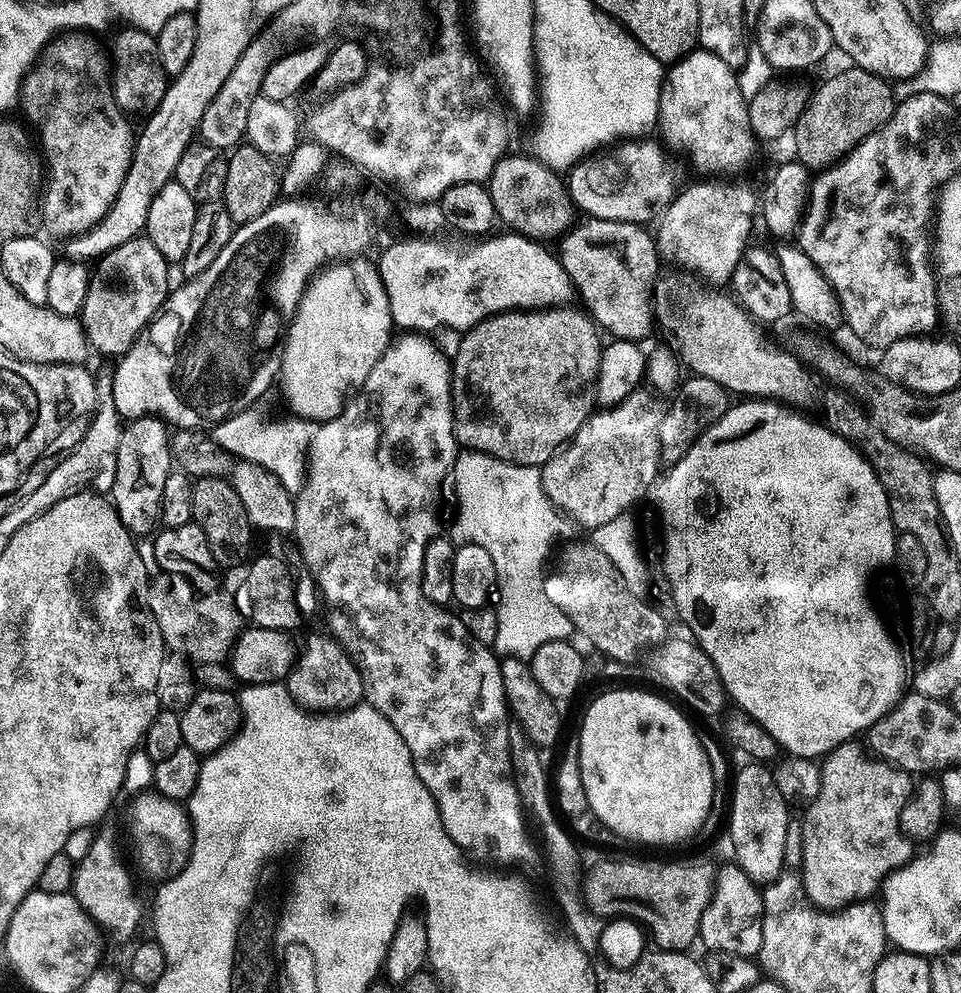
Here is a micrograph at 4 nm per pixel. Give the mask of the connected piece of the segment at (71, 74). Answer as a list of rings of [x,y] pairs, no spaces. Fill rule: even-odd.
[[[68,30],[49,40],[25,73],[18,97],[19,107],[24,107],[25,118],[40,131],[39,147],[46,165],[46,187],[38,208],[42,224],[54,235],[64,236],[63,238],[75,238],[82,232],[89,232],[107,215],[132,166],[134,128],[132,132],[132,124],[128,121],[131,119],[116,101],[109,53],[105,45],[103,48],[92,36],[95,35],[84,30]]]

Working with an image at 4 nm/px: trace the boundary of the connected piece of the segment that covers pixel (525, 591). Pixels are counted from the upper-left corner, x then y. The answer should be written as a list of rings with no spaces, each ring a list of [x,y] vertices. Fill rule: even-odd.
[[[464,450],[456,457],[456,464],[452,467],[450,480],[454,485],[454,488],[456,484],[456,496],[460,499],[460,513],[456,516],[456,532],[461,536],[459,539],[466,544],[486,546],[486,550],[490,550],[490,558],[494,558],[494,566],[496,567],[496,588],[498,589],[498,596],[500,592],[500,604],[497,603],[495,605],[496,617],[498,618],[498,634],[494,638],[491,647],[494,649],[497,657],[503,658],[506,656],[513,656],[519,660],[531,661],[534,651],[538,650],[539,646],[544,645],[548,641],[569,639],[575,633],[575,628],[570,622],[570,618],[567,618],[566,614],[562,613],[561,608],[554,605],[554,602],[551,602],[550,598],[547,597],[544,584],[544,577],[546,575],[546,568],[543,568],[544,562],[556,538],[560,534],[560,519],[562,518],[559,509],[553,504],[552,500],[546,494],[545,488],[542,486],[540,468],[531,468],[530,466],[522,466],[521,464],[511,464],[505,460],[487,456],[485,452]]]

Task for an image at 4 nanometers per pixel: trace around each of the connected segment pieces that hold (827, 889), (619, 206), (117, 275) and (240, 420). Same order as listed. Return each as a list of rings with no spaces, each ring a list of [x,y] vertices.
[[[863,743],[839,744],[820,764],[818,794],[806,805],[802,831],[802,883],[804,895],[821,910],[839,910],[877,895],[884,880],[895,868],[907,864],[914,855],[913,841],[900,831],[904,803],[914,792],[914,780],[901,768],[866,751]]]
[[[632,138],[617,143],[581,160],[567,173],[568,193],[585,217],[644,226],[649,223],[647,220],[655,221],[664,215],[676,198],[678,183],[664,157],[665,149],[655,139],[648,139],[652,138]]]
[[[141,234],[130,242],[122,242],[105,256],[99,257],[91,269],[92,281],[82,309],[82,322],[93,349],[121,357],[139,338],[153,316],[164,307],[170,291],[169,261],[158,254],[158,246]]]
[[[243,408],[224,420],[218,428],[218,440],[232,454],[242,458],[244,456],[254,464],[261,464],[261,469],[275,473],[291,493],[299,493],[306,479],[308,447],[317,425],[311,420],[299,418],[267,420],[258,408]]]

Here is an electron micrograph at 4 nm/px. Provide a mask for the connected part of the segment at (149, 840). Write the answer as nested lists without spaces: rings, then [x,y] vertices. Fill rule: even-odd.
[[[155,790],[140,792],[133,798],[128,808],[128,836],[141,870],[155,882],[177,876],[192,852],[192,822],[187,811],[177,801]]]

